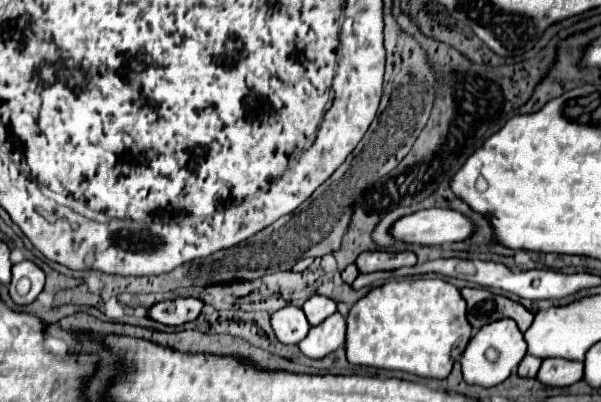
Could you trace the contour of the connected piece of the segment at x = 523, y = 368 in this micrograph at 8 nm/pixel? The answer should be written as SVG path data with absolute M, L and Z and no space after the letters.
M526 355L526 357L520 361L520 365L518 365L518 375L520 375L520 377L534 379L536 373L538 373L538 369L540 369L540 363L542 363L542 361L538 361L538 357Z

